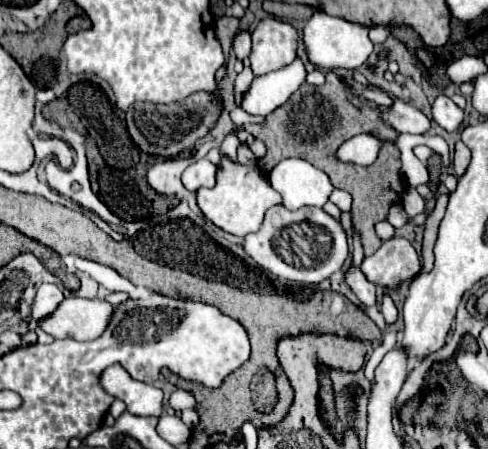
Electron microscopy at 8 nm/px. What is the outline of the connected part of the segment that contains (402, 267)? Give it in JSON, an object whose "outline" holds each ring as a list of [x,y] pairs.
{"outline":[[[391,237],[383,241],[383,245],[371,257],[365,257],[361,263],[361,271],[367,275],[367,279],[373,281],[375,285],[381,285],[383,289],[389,287],[399,289],[403,283],[409,283],[419,273],[419,269],[421,269],[419,255],[405,237]]]}

